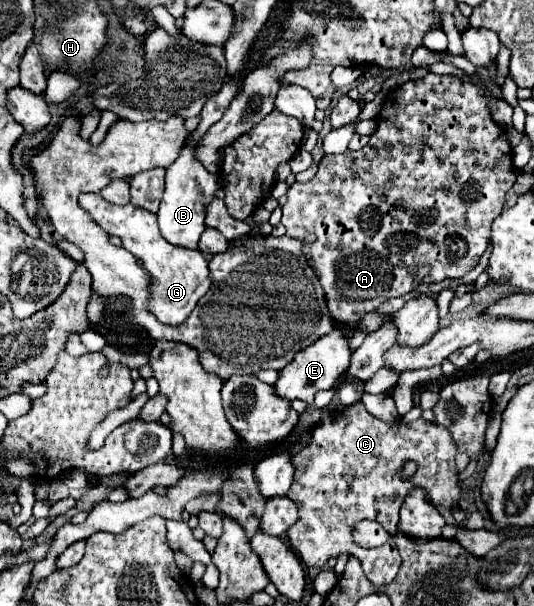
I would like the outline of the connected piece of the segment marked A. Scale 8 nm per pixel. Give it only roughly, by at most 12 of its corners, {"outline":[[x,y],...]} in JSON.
{"outline":[[478,79],[388,95],[282,207],[334,321],[464,277],[518,173]]}

